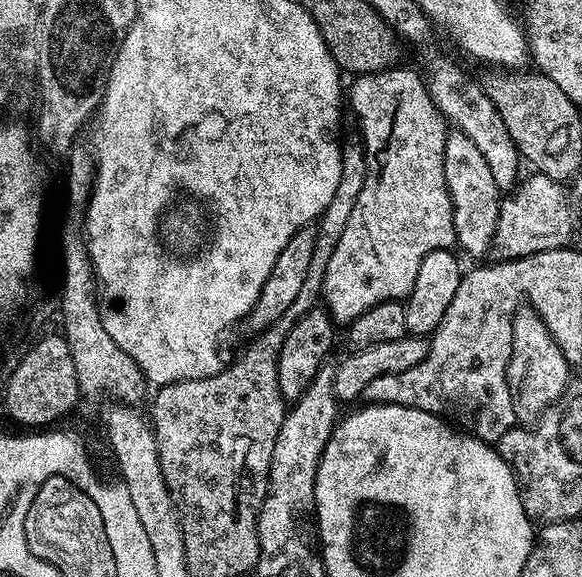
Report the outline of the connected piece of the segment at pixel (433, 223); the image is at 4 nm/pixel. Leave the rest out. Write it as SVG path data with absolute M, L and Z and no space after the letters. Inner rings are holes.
M395 67L386 69L382 73L363 73L353 78L354 86L348 89L348 105L358 112L358 121L362 142L366 145L366 178L364 187L360 187L360 195L356 199L356 207L352 207L352 215L348 215L348 224L344 226L344 235L340 235L340 243L336 243L336 251L332 251L332 259L328 259L326 274L322 280L321 296L326 297L324 302L331 318L335 322L349 323L355 321L364 311L376 307L385 301L402 301L409 297L412 287L416 283L416 275L420 271L422 257L437 249L453 250L456 245L456 231L454 230L454 208L450 192L446 189L444 179L444 143L448 132L448 122L442 116L442 112L436 107L436 103L430 98L430 92L426 89L426 82L418 77L410 69Z

